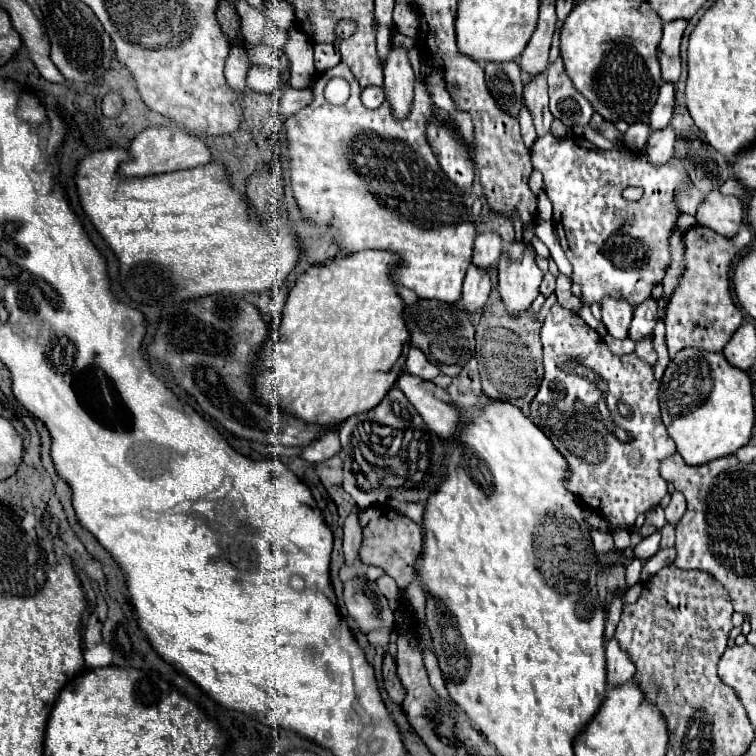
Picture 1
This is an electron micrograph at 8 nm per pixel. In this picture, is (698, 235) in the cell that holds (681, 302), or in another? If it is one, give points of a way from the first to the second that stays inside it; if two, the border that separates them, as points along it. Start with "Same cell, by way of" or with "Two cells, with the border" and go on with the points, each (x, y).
Same cell, by way of (693, 264)

